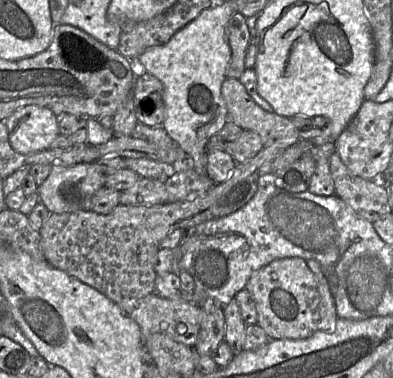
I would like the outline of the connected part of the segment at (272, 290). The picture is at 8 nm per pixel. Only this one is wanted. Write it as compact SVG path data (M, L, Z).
M299 257L274 260L254 272L245 288L252 295L258 314L257 324L270 340L301 340L318 331L333 329L337 320L331 285L324 273L314 273Z

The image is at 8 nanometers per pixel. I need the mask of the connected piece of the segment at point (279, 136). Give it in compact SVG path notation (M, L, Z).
M226 78L221 93L226 103L228 120L243 130L258 133L265 146L287 149L298 142L299 130L291 118L262 109L238 79Z

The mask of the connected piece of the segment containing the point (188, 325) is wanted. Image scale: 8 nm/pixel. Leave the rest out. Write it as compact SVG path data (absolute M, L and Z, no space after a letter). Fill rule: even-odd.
M156 293L140 300L129 317L139 325L143 342L152 334L164 333L192 348L202 322L201 309L196 303L170 300Z

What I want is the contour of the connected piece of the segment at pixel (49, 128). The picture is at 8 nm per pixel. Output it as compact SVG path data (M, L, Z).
M24 106L3 122L11 147L21 154L49 149L59 135L58 115L46 107Z

